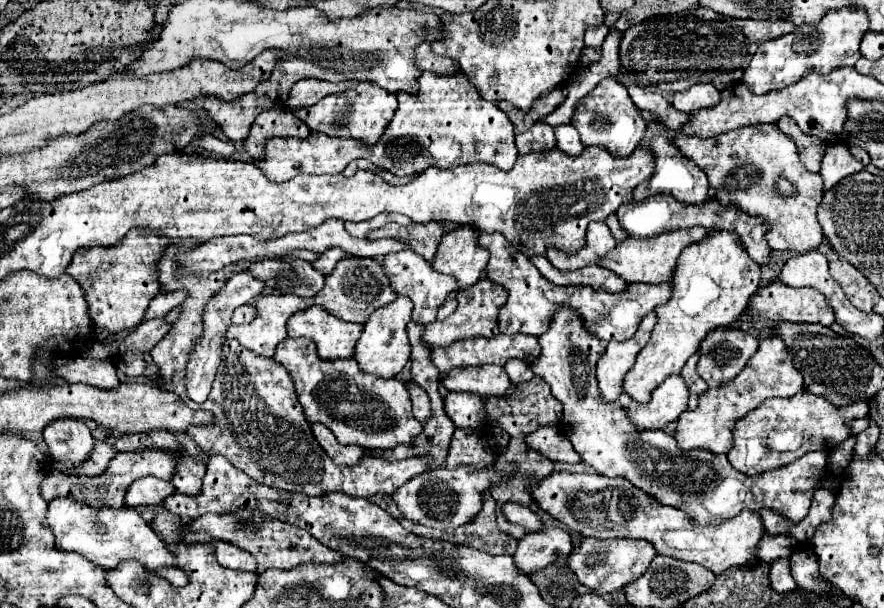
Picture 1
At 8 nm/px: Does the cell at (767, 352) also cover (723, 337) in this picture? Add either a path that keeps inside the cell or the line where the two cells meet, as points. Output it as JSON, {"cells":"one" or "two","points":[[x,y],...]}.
{"cells":"two","points":[[709,388],[718,388],[722,385],[727,385],[730,381],[734,381],[746,366],[748,359],[758,350],[760,339]]}

